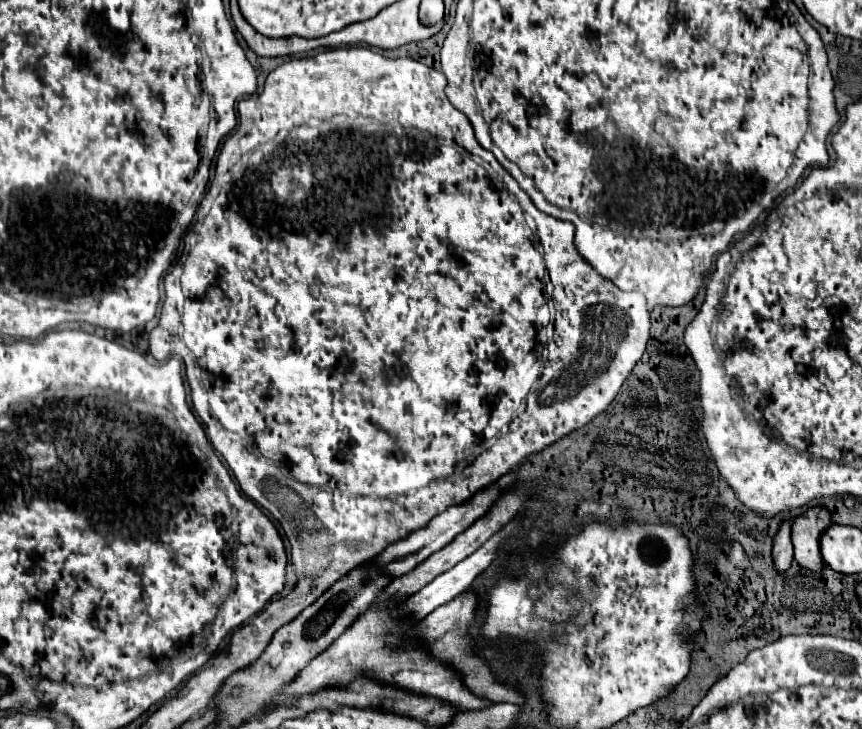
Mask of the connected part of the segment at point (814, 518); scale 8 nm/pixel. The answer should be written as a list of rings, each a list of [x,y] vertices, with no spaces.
[[[810,507],[792,523],[794,559],[806,569],[822,569],[822,555],[818,537],[830,525],[830,511],[826,507]]]

